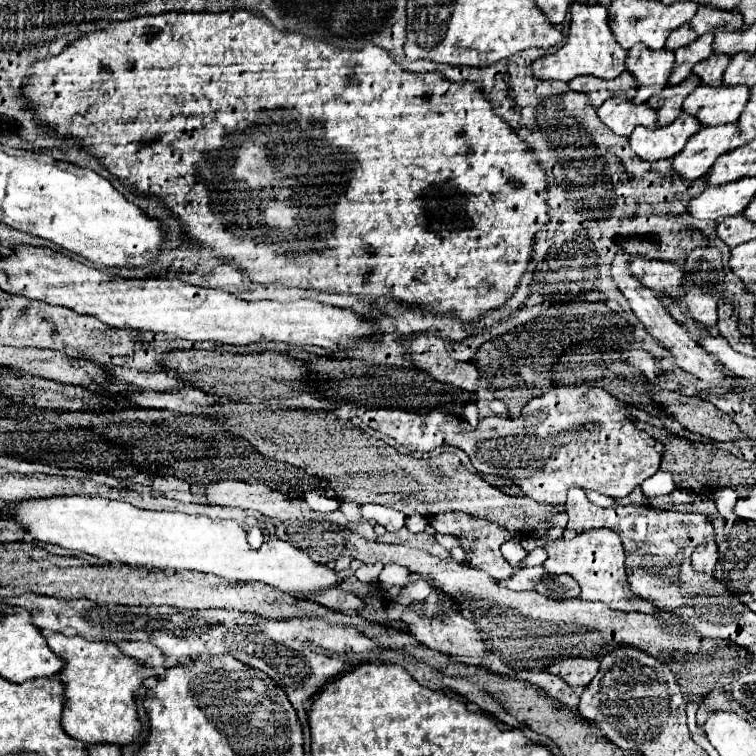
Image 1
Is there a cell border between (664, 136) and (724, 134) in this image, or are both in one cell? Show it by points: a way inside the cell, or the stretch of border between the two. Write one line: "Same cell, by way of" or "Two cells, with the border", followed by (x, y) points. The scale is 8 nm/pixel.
Two cells, with the border (672, 158), (683, 150), (687, 141), (702, 126)

